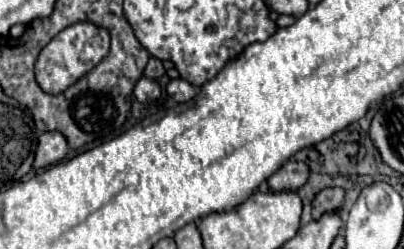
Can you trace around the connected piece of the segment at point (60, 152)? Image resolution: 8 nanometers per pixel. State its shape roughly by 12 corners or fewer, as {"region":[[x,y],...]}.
{"region":[[59,131],[43,133],[33,167],[59,163],[69,149]]}

